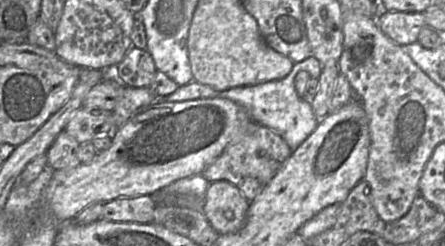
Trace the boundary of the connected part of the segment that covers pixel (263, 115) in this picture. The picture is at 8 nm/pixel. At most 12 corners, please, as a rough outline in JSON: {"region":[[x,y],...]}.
{"region":[[313,56],[280,80],[215,90],[193,80],[155,104],[226,98],[296,150],[316,129],[299,71],[319,78]]}

